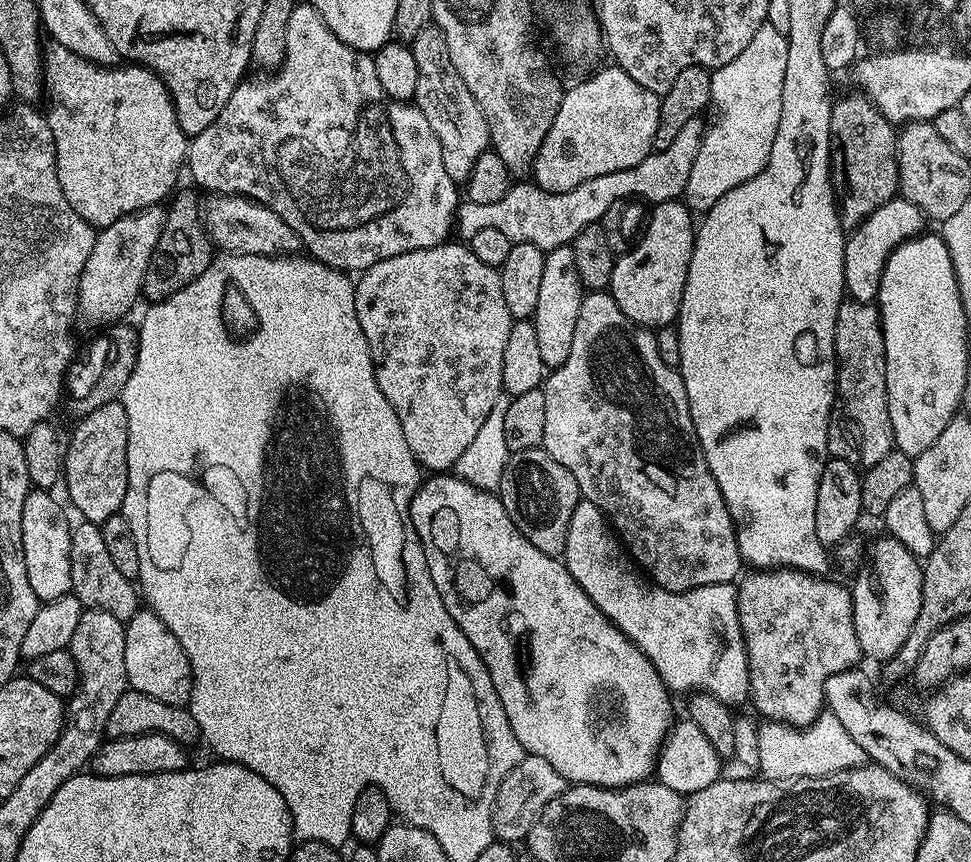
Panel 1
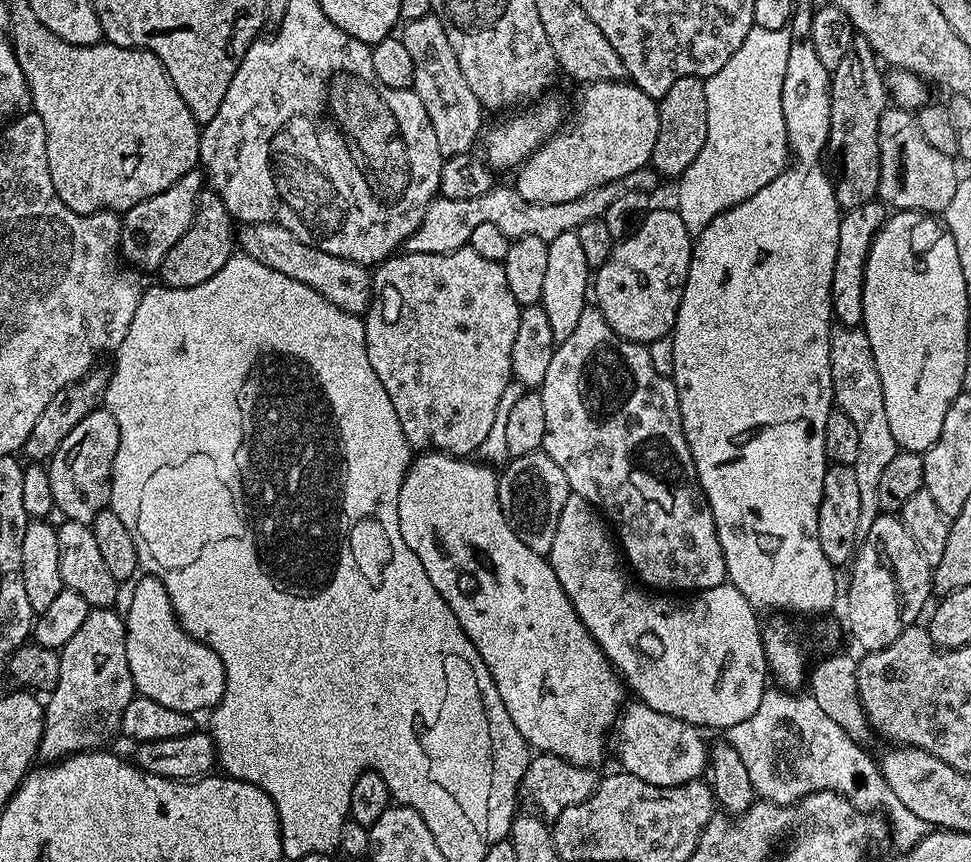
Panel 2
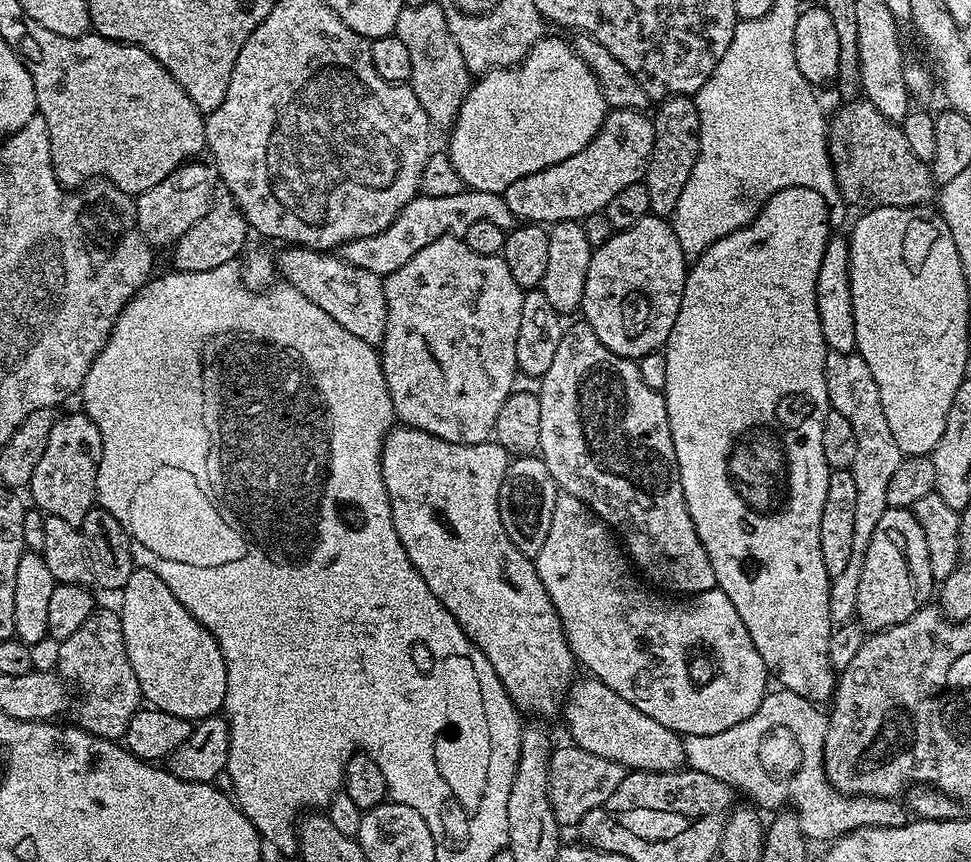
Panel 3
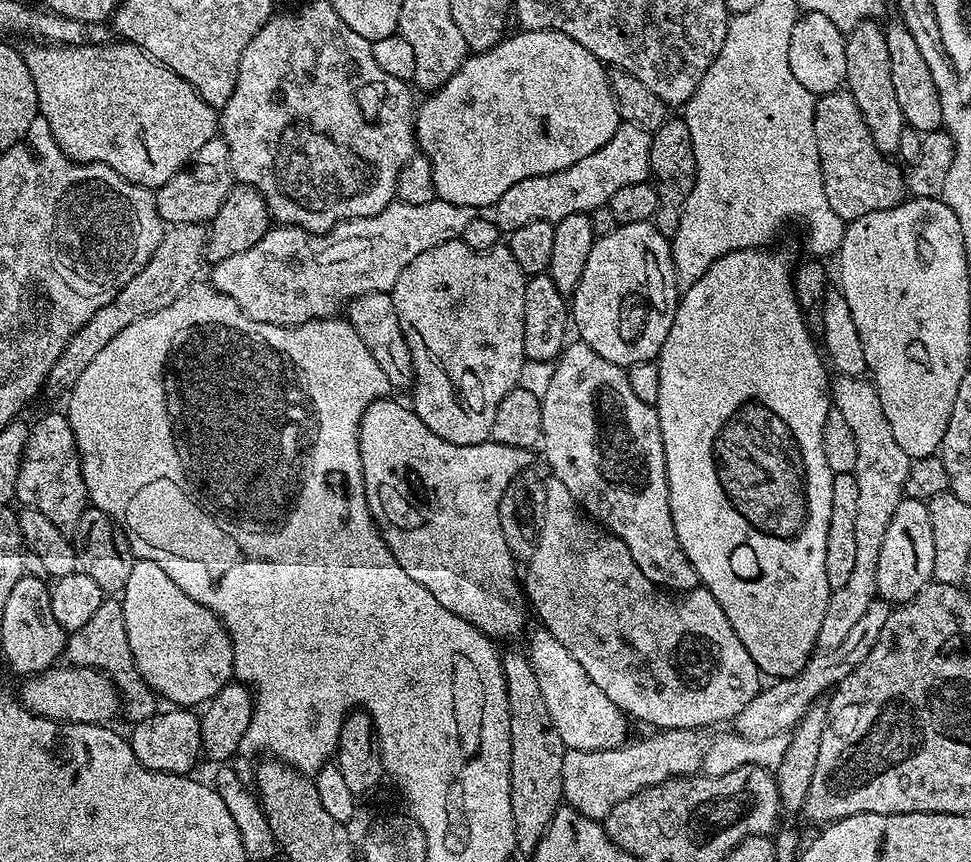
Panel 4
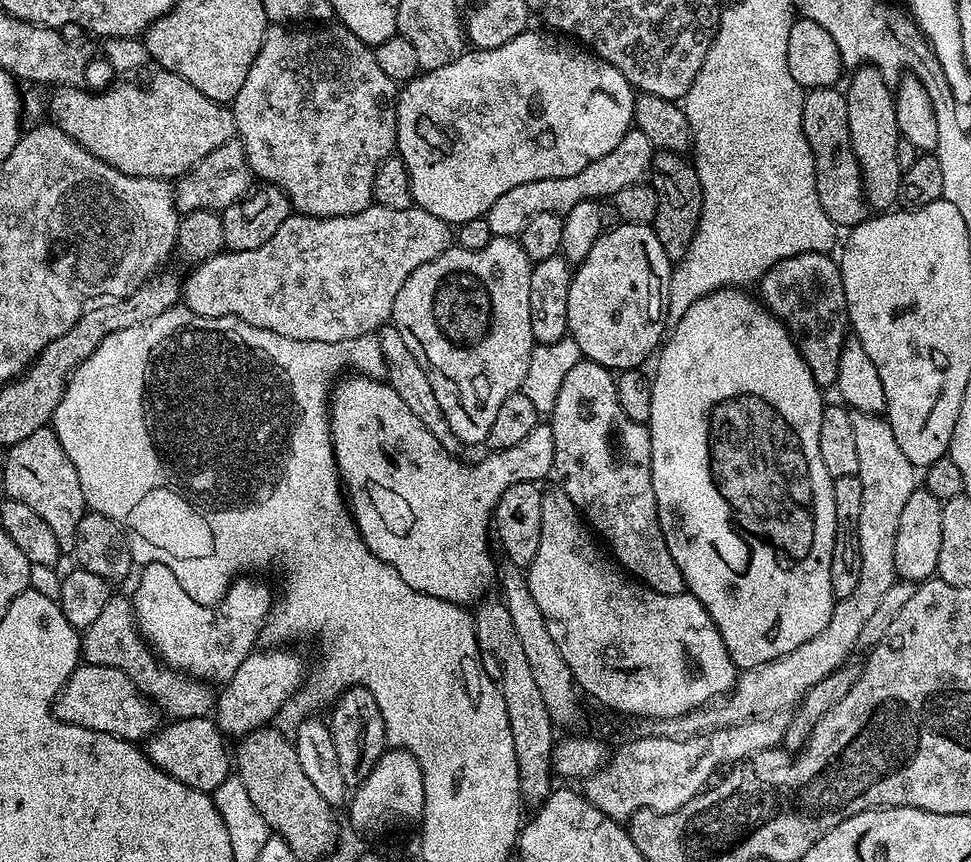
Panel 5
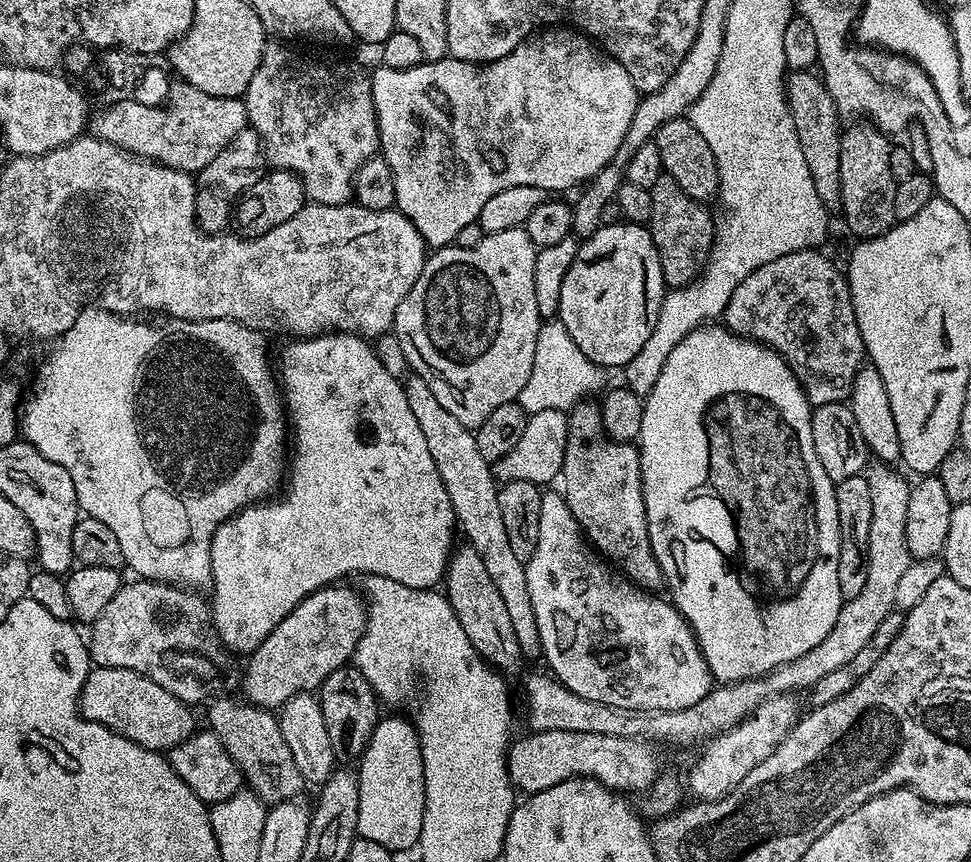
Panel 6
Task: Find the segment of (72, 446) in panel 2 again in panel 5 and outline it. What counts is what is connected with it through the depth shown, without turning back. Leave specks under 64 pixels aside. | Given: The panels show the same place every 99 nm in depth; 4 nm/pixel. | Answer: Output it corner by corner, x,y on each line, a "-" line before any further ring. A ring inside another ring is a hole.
48,426
34,430
34,434
13,444
3,456
3,495
9,500
26,502
26,506
30,506
30,510
34,510
34,514
50,526
61,553
71,553
76,547
78,522
84,517
86,505
82,486
78,482
78,470
74,470
74,462
66,458
66,450
62,450
55,431

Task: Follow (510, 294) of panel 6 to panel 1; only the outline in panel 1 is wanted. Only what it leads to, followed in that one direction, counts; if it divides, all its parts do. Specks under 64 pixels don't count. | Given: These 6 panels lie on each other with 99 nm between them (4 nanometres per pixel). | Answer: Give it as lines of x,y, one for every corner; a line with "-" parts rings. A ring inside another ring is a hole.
445,242
433,248
403,252
397,256
386,258
382,262
374,262
374,266
365,268
355,281
356,323
362,326
364,343
372,355
372,371
376,375
378,386
382,390
386,402
390,402
390,406
394,406
394,414
398,414
398,422
402,422
402,434
406,434
406,443
410,445
417,464
421,469
431,470
436,474
444,474
455,469
459,458
466,451
466,446
469,446
470,442
477,437
478,430
481,429
487,415
493,409
494,400
502,393
504,386
502,353
506,351
506,338
510,338
510,326
514,323
510,309
506,306
506,298
502,295
499,271
486,266
486,262
474,258
471,247
460,242
452,243

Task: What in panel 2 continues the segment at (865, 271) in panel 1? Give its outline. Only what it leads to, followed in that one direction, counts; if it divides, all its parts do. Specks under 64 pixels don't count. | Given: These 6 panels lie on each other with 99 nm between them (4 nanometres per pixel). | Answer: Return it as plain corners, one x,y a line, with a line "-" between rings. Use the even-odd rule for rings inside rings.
873,202
857,208
849,208
841,215
838,226
838,258
834,258
834,282
832,283
832,315
837,325
858,328
863,325
862,286
864,267
870,254
870,246
890,215
883,203

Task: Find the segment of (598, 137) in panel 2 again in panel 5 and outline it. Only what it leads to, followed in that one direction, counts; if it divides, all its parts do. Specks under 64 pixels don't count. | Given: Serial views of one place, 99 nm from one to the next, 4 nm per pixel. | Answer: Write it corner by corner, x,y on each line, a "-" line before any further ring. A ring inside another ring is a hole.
633,126
628,129
622,142
618,142
618,146
610,150
610,154
602,154
602,158
598,158
598,162
590,162
586,170
578,170
578,174
570,178
542,178
538,182
522,182
522,186
506,190
506,194
502,194
502,198
498,198
494,206
490,206
486,217
493,237
519,237
520,231
524,229
526,222
530,222
530,218
534,218
534,214
563,214
574,210
578,202
604,202
618,194
622,186
645,183
652,174
653,155
650,138
646,138
640,128

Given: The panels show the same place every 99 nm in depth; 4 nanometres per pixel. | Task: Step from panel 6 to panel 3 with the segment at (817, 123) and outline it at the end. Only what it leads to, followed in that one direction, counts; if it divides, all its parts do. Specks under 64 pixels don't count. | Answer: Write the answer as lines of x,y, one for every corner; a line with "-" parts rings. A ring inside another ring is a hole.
852,98
837,110
831,113
830,123
828,125
828,156
832,160
832,170
836,174
836,184
840,187
840,193
844,199
845,205
856,207
856,210
867,210
870,208
915,208
924,206
929,203
928,200
932,196
932,188
934,189
934,181
932,178
931,167
925,161
918,158
918,154
914,154
914,150
910,150
910,142
906,142
906,134
903,127
895,120
888,120
882,114
878,114
878,110
866,99

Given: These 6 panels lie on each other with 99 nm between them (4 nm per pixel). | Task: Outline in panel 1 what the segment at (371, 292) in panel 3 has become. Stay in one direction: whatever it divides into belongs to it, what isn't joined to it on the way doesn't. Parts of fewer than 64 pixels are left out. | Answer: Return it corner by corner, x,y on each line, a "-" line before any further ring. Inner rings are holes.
216,194
211,198
213,200
203,205
202,211
204,228
217,249
237,256
246,254
275,256
296,254
301,251
302,245
298,234
294,234
294,230
290,230
290,226
286,226
286,222
282,222
282,218
274,214
272,208
268,208
265,204
257,204
255,200
239,194
235,196

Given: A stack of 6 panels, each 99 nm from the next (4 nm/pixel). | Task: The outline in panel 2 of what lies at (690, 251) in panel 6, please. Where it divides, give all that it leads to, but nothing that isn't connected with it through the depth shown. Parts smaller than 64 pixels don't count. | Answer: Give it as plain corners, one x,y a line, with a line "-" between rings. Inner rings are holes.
687,76
678,78
666,94
659,97
660,129
658,130
658,142
654,142
654,150
650,161
651,167
661,177
672,176
679,178
698,158
698,150
706,142
706,86
699,76

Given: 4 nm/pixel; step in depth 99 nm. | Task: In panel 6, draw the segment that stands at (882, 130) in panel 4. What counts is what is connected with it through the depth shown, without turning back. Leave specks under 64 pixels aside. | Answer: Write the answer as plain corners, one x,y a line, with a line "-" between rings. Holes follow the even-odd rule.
856,122
840,138
840,203
844,220
856,238
880,236
897,223
894,214
896,179
890,174
893,141
871,122

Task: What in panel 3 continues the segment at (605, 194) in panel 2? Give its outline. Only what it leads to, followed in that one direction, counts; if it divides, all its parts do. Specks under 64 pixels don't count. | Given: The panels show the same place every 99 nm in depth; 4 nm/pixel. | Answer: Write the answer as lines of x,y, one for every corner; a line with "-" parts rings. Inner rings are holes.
462,190
458,194
450,194
446,198
434,198
417,194
403,210
396,215
394,222
384,232
374,234
370,238
358,238
343,245
342,256
349,264
362,270
370,270
374,274
386,277
398,266
406,266
422,246
430,246
443,236
463,237
465,230
473,222
494,222
494,226
508,230
513,227
514,217
510,206
506,206
503,195
498,192
473,192

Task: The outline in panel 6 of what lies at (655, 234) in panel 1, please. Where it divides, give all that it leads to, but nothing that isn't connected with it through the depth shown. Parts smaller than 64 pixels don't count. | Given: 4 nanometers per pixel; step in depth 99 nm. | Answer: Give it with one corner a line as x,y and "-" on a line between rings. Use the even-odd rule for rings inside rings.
627,222
618,225
606,225
581,243
570,270
566,270
566,278
562,278
558,319
562,322
562,326
566,326
570,338
574,338
574,346
578,346
578,350
582,350
582,354
586,358
590,358
590,362
601,364
606,370
612,370
612,368
620,370
630,362
630,358
634,358
634,354
638,354
638,350
642,350
642,346
646,346
646,338
650,338
650,330
654,330
654,322
658,322
658,310
664,301
665,291
666,285
662,278
662,262
658,262
658,250
654,246
647,227
643,224
630,224

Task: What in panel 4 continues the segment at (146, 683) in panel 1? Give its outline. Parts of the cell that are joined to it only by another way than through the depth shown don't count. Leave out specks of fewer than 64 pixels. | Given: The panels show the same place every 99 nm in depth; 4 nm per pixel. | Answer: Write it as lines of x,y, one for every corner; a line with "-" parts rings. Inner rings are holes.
137,559
132,565
130,579
126,581
126,586
122,593
124,621
126,622
126,638
130,642
130,654
134,654
134,662
138,666
138,674
142,674
142,678
152,687
152,691
156,693
157,697
164,699
165,696
165,698
169,700
167,702
169,705
190,709
195,709
197,707
196,704
200,704
199,706
207,705
208,701
213,700
233,679
232,667
234,666
234,650
232,649
232,640
228,636
228,631
224,628
224,623
210,610
206,610
206,606
193,604
191,602
183,602
184,604
180,604
181,597
179,595
176,595
177,597
152,596
152,567
154,567
154,564
151,559

